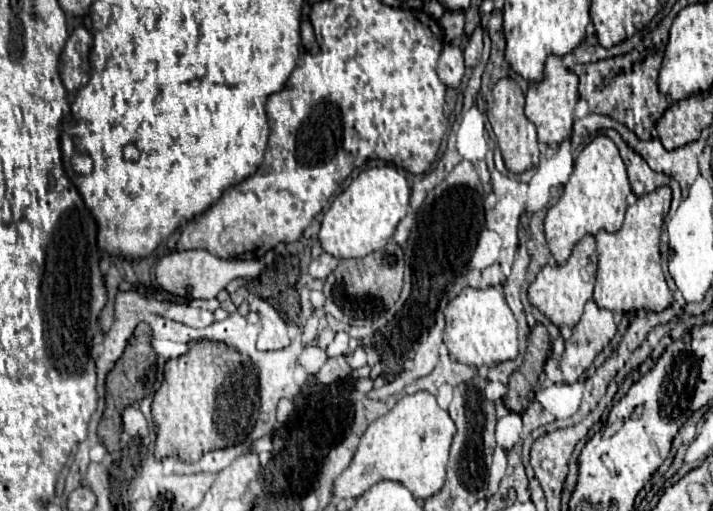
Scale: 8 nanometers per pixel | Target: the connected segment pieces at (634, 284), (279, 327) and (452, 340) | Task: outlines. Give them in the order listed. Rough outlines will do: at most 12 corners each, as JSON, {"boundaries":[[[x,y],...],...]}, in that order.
{"boundaries":[[[671,188],[599,230],[593,300],[611,312],[665,310],[659,256]],[[251,296],[261,318],[259,350],[285,348],[287,326],[271,304]],[[465,288],[445,308],[457,362],[495,366],[519,350],[495,288]]]}

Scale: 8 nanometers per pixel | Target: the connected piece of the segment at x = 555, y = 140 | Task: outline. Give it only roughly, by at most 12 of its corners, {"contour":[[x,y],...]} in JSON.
{"contour":[[559,56],[531,82],[525,116],[539,142],[561,144],[573,128],[577,76]]}

